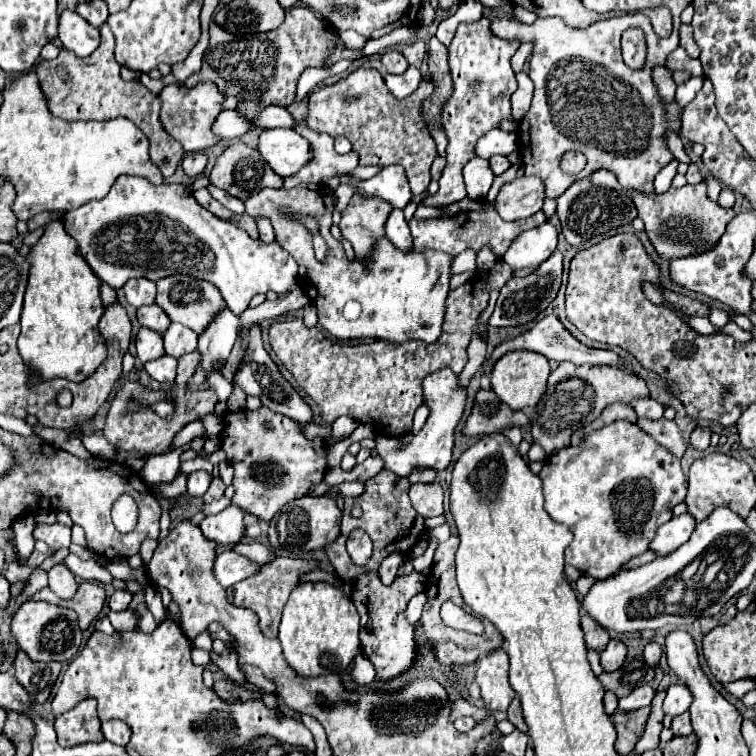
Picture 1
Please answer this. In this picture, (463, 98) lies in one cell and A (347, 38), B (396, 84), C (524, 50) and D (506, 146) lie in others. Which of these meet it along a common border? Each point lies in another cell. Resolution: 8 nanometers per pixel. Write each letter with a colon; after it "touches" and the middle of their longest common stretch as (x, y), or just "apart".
A: apart
B: apart
C: touches (510, 59)
D: touches (480, 138)

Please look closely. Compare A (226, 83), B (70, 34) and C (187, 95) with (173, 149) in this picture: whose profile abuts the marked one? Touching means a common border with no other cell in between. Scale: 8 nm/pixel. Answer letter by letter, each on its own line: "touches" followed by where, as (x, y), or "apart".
A: apart
B: touches (89, 53)
C: touches (164, 127)

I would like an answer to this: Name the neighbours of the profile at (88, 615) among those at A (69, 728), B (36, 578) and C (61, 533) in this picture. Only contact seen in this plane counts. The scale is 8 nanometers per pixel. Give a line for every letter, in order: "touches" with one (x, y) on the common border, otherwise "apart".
A: apart
B: touches (38, 590)
C: apart

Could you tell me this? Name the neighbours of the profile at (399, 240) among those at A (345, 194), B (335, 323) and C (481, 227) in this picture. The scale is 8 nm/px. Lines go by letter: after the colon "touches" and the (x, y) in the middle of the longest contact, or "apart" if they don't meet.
A: apart
B: touches (397, 247)
C: touches (410, 235)

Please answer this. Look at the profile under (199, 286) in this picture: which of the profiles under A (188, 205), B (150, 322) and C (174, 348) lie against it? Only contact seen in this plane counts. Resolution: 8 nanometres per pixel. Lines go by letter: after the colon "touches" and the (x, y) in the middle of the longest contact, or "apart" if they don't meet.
A: touches (198, 279)
B: touches (164, 312)
C: touches (186, 327)

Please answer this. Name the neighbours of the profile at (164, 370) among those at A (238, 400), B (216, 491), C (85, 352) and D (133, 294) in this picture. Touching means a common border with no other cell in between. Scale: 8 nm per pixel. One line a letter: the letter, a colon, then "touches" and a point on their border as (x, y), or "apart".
A: apart
B: apart
C: apart
D: apart

